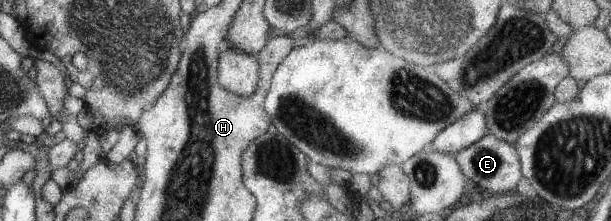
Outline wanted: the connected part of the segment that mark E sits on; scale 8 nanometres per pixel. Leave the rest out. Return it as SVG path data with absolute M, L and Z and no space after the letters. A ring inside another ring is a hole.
M486 133L473 144L458 150L454 155L461 172L490 194L502 195L515 190L515 184L519 182L520 162L517 151L512 144L495 138L491 133Z

